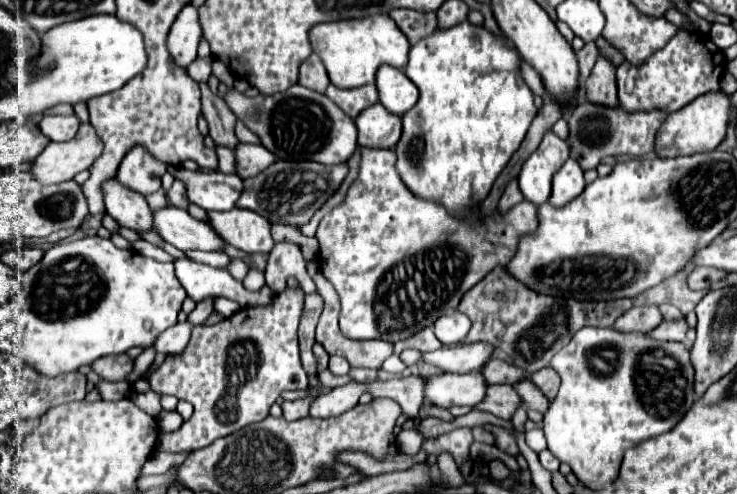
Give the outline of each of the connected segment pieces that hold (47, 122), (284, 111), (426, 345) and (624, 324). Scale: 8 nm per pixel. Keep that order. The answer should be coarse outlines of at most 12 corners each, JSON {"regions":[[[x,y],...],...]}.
{"regions":[[[45,116],[41,132],[55,142],[71,140],[77,116]],[[223,62],[225,102],[279,160],[347,162],[355,122],[295,84],[247,98]],[[433,328],[399,340],[395,354],[415,348],[421,354],[441,348]],[[657,306],[631,308],[613,328],[651,332],[663,322]]]}

